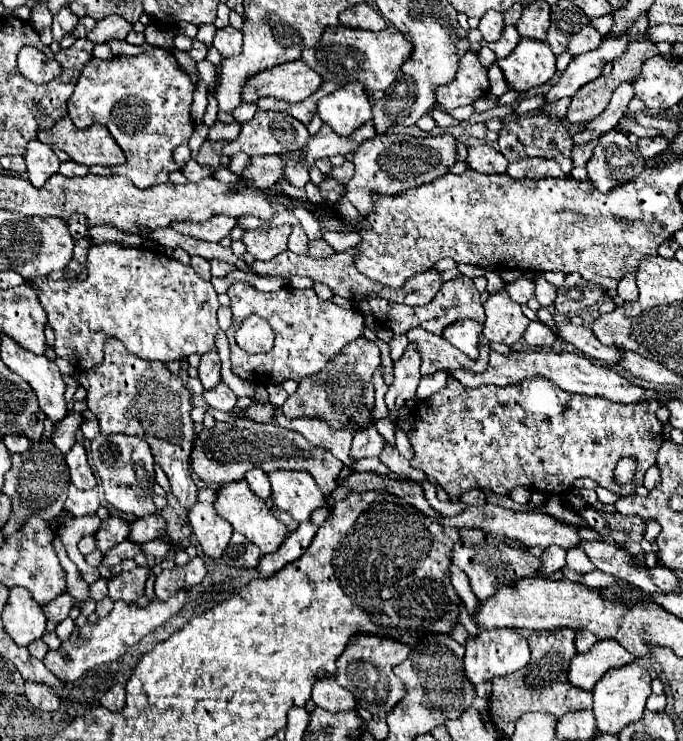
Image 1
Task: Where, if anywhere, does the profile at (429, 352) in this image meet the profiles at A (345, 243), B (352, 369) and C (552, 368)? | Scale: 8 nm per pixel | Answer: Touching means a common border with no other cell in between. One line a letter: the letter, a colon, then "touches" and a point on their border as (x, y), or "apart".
A: apart
B: apart
C: touches (471, 369)

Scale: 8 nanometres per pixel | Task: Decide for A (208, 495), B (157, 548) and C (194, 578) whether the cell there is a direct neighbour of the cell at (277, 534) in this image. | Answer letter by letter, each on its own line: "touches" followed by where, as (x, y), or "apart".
A: touches (218, 513)
B: apart
C: apart

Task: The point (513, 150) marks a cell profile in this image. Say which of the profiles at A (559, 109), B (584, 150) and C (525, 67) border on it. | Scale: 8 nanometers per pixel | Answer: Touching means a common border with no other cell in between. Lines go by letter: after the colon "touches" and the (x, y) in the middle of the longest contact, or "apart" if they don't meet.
A: touches (551, 115)
B: touches (571, 156)
C: apart

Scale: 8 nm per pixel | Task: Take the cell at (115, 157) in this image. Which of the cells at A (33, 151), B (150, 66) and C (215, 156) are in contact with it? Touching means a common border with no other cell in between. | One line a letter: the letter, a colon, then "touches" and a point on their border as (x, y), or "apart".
A: touches (45, 143)
B: touches (110, 135)
C: apart

